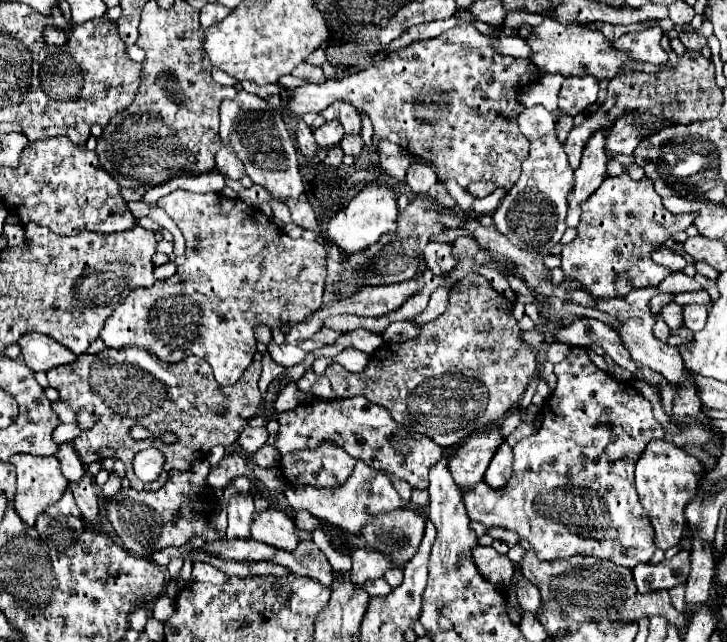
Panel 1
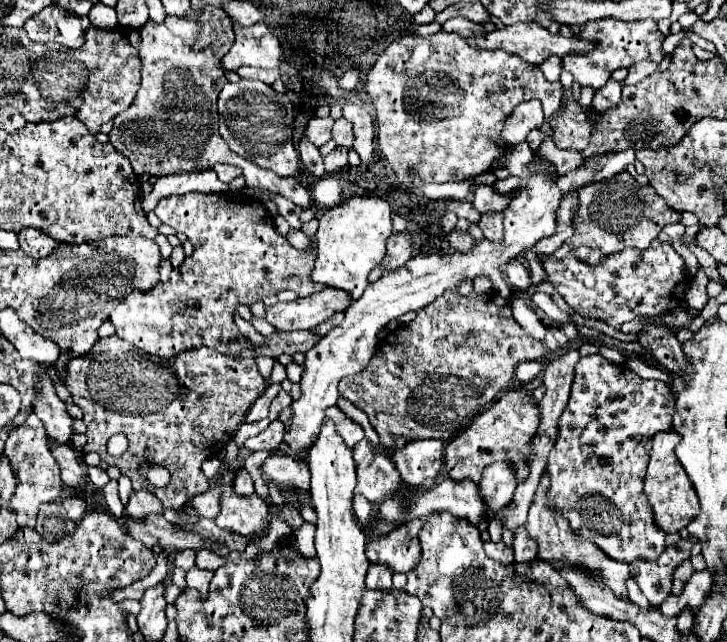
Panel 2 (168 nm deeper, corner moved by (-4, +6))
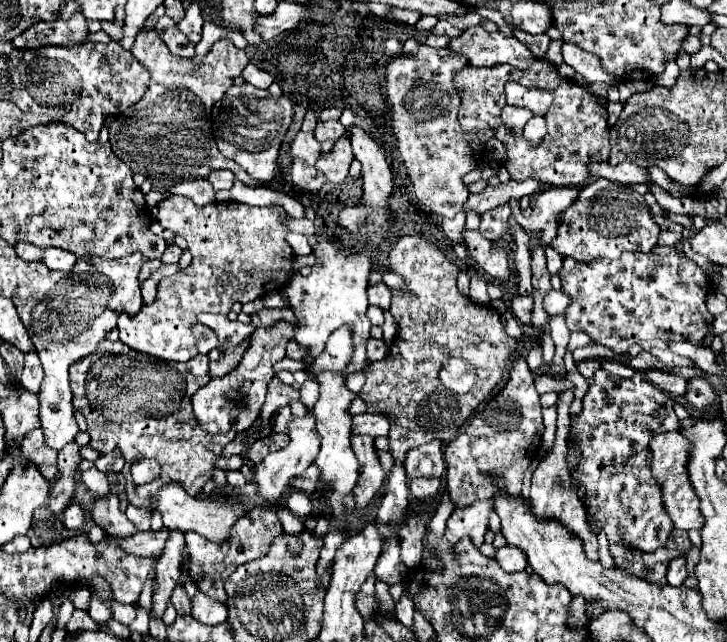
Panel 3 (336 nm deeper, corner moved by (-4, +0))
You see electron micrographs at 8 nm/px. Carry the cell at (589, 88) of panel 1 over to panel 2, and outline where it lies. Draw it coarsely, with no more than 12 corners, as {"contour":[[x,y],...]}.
{"contour":[[599,18],[577,38],[595,48],[565,56],[581,86],[603,88],[617,68],[663,60],[653,20]]}

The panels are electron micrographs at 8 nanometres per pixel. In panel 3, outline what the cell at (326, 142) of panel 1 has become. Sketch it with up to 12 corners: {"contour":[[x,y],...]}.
{"contour":[[299,132],[291,144],[291,154],[315,164],[321,144],[313,132]]}

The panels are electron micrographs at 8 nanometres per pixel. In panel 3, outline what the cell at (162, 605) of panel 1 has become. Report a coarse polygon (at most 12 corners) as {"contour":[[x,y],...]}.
{"contour":[[181,584],[171,596],[179,614],[189,614],[191,600]]}

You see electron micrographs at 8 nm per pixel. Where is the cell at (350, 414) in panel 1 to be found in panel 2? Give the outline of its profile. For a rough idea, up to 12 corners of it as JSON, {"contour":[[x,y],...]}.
{"contour":[[415,440],[391,458],[403,482],[437,476],[443,442]]}

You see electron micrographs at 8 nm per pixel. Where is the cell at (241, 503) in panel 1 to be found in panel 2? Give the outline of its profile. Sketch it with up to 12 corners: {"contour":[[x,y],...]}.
{"contour":[[245,468],[237,472],[233,486],[243,496],[255,492]]}

